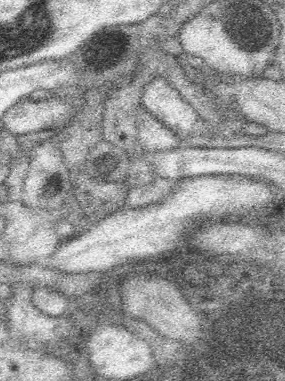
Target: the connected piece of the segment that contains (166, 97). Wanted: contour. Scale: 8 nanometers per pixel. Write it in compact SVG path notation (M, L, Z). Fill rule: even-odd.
M156 75L144 84L141 105L152 115L160 117L160 121L180 137L188 137L195 121L200 118L192 105L185 101L174 86Z

